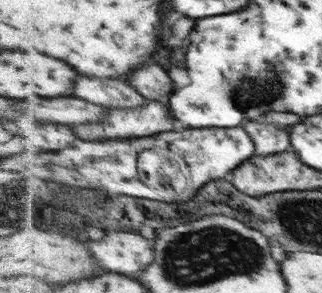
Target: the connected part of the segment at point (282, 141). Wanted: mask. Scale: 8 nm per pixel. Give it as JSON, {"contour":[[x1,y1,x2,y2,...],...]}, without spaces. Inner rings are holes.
{"contour":[[248,120,243,123,246,132,256,144,256,154,258,156,270,156,278,154,290,148,290,134,288,128,280,130,272,124,259,120]]}

